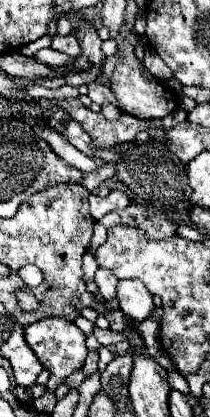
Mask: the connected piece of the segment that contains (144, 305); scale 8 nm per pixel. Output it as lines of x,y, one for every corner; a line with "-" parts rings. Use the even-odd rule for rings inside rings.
133,278
119,280
117,300
119,300
119,308
137,322
147,320
153,310
153,296
141,284
141,280
133,280

